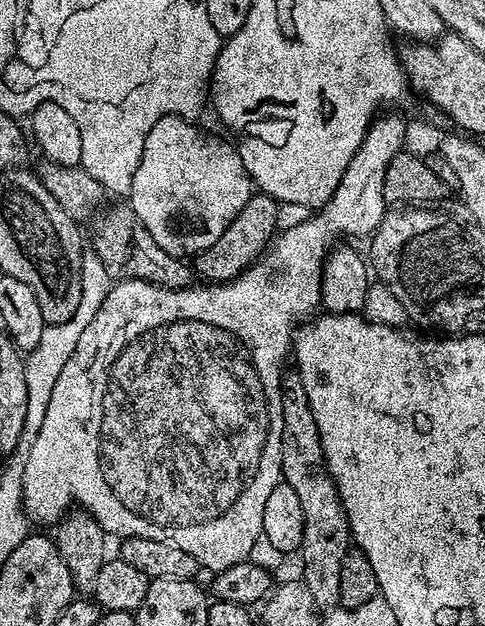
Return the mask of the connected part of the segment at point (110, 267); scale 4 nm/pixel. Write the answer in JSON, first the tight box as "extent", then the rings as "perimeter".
{"extent":[90,204,194,289],"perimeter":[[[131,204],[110,205],[103,210],[104,218],[102,213],[95,222],[96,234],[92,237],[92,243],[90,241],[90,249],[97,253],[110,277],[121,281],[149,281],[167,289],[189,288],[194,281],[193,270],[189,266],[187,269],[181,258],[170,255],[158,247],[158,243],[154,243],[154,235],[146,231],[142,219],[138,219]]]}

